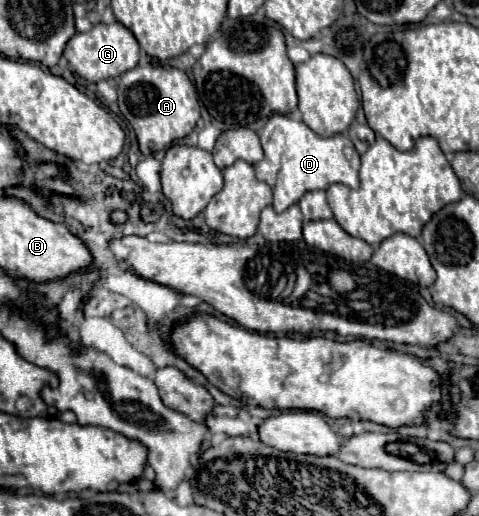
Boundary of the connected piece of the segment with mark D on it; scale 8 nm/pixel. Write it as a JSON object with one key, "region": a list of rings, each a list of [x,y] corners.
{"region":[[[272,114],[260,134],[260,142],[264,148],[264,160],[254,164],[254,170],[256,178],[272,188],[272,206],[276,212],[284,212],[288,206],[298,204],[298,200],[310,190],[326,190],[332,184],[358,188],[360,156],[346,134],[322,138],[304,122],[292,120],[284,114]]]}

